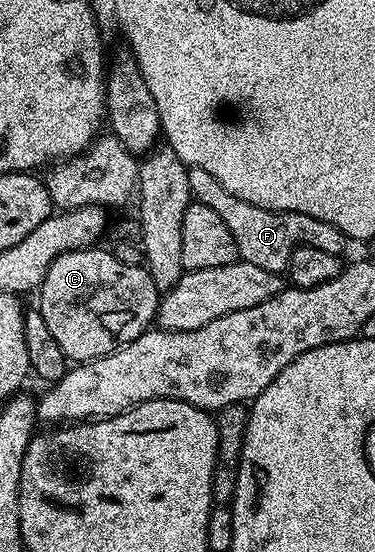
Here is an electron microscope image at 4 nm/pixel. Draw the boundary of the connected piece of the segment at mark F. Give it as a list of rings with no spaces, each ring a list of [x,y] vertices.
[[[190,169],[188,187],[197,204],[212,207],[212,211],[220,215],[236,243],[239,258],[253,263],[255,267],[264,267],[264,271],[285,274],[292,251],[301,245],[316,247],[337,257],[345,254],[348,238],[332,227],[332,223],[324,223],[324,219],[312,219],[312,215],[300,215],[296,211],[268,211],[264,207],[252,207],[252,203],[244,203],[244,199],[236,199],[236,195],[224,191],[224,187],[220,187],[220,183],[216,183],[216,179],[203,169]]]

